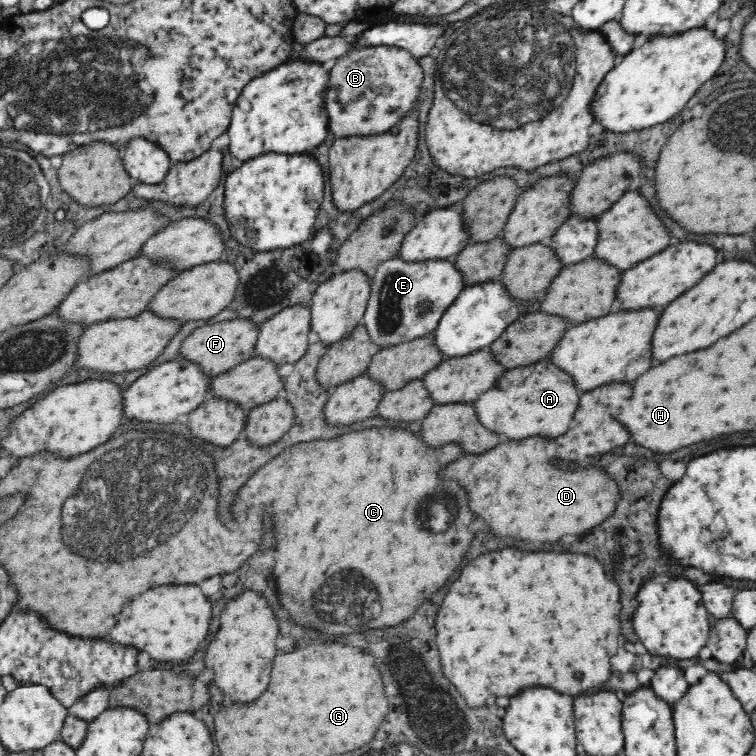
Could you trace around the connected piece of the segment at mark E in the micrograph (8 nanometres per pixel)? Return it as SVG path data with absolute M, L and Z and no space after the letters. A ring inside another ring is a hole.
M399 255L378 265L370 281L371 293L363 314L363 324L374 344L381 348L432 334L441 316L465 287L455 259L408 262ZM422 300L431 302L433 309L429 313L417 314L416 306Z

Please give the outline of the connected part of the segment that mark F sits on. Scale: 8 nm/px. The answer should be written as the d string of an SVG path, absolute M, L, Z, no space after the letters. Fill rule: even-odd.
M234 318L222 320L216 324L202 324L193 330L181 344L182 358L197 362L202 370L212 378L223 372L229 371L237 364L256 356L254 353L258 336L259 324L249 318Z

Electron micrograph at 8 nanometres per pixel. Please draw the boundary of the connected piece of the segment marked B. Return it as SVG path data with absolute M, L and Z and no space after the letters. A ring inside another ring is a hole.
M386 45L356 48L342 56L330 70L326 92L325 109L329 118L329 130L336 138L344 136L368 136L389 131L408 112L416 107L417 98L422 88L424 73L418 59L400 47Z

